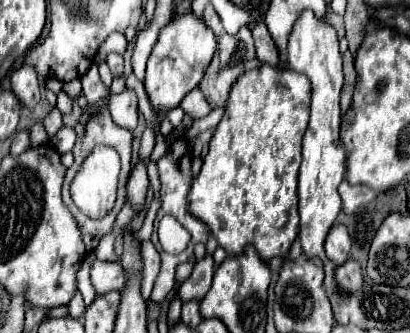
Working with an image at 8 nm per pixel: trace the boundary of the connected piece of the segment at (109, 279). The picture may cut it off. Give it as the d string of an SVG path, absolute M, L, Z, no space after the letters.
M97 261L91 267L91 285L95 289L97 297L107 295L109 291L121 291L123 289L123 273L119 263L105 263Z

